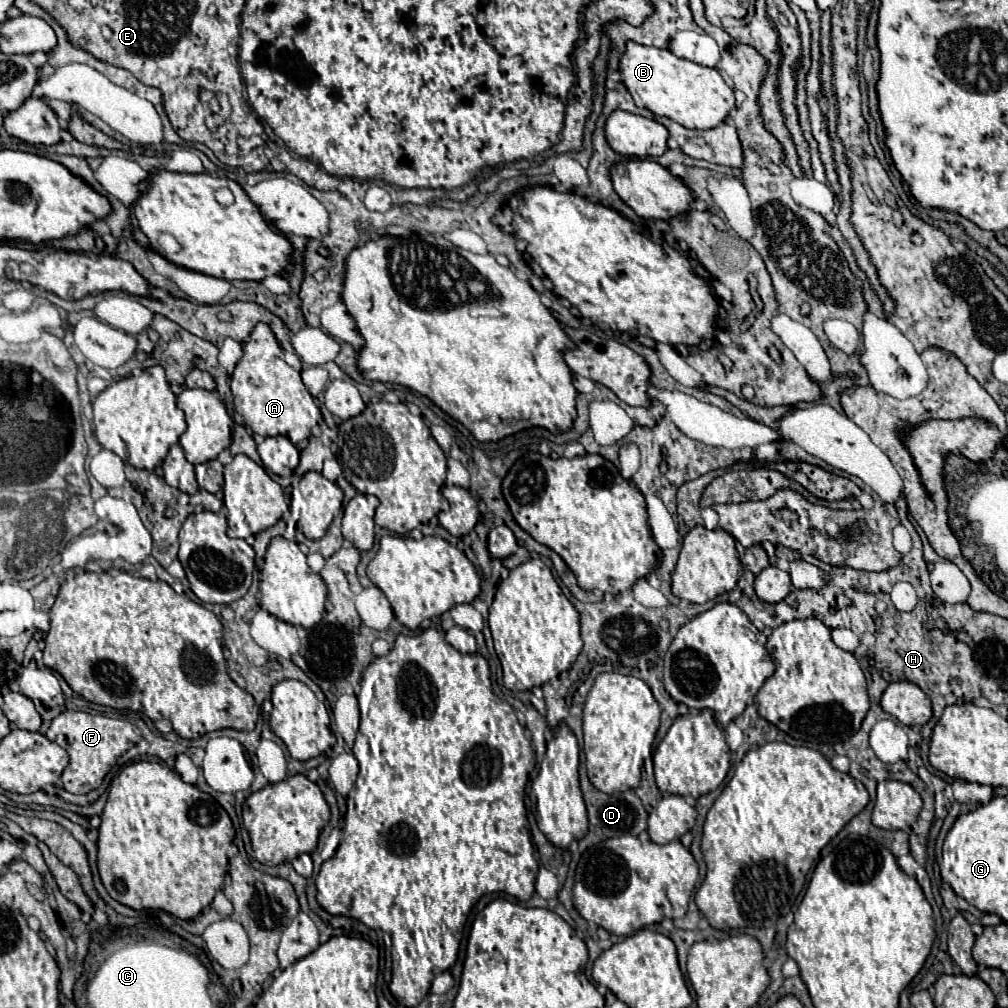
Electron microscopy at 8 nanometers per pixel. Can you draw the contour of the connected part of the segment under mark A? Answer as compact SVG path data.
M257 324L243 344L243 358L231 376L231 392L235 412L243 416L245 426L265 438L283 434L293 444L299 444L311 436L321 418L315 398L303 386L299 372L283 360L283 350L267 324Z

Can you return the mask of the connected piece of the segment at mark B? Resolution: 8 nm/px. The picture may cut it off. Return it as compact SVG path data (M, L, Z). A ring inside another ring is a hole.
M629 40L619 60L619 72L621 82L639 108L647 108L653 114L671 118L685 128L715 128L725 120L729 110L735 108L735 92L725 84L717 70L677 58L665 48L643 46Z

